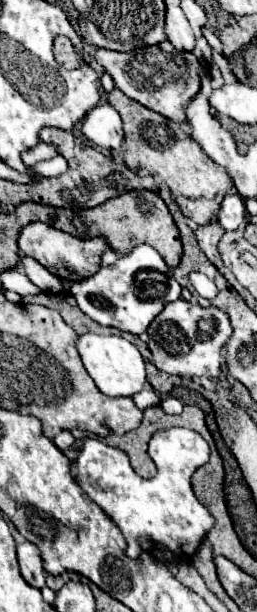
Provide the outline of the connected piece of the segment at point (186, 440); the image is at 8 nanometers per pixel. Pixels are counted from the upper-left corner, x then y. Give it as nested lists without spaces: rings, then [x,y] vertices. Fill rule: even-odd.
[[[168,428],[152,434],[148,444],[148,454],[156,464],[156,476],[144,480],[138,476],[126,452],[104,444],[98,438],[90,438],[84,442],[84,448],[76,460],[78,468],[78,484],[80,488],[112,518],[112,522],[120,528],[128,542],[126,554],[130,558],[138,558],[142,548],[138,546],[140,538],[154,540],[154,544],[162,544],[182,560],[192,558],[198,550],[202,538],[214,526],[212,514],[198,502],[192,492],[190,478],[192,474],[208,462],[208,444],[198,436],[198,432],[188,428]]]

